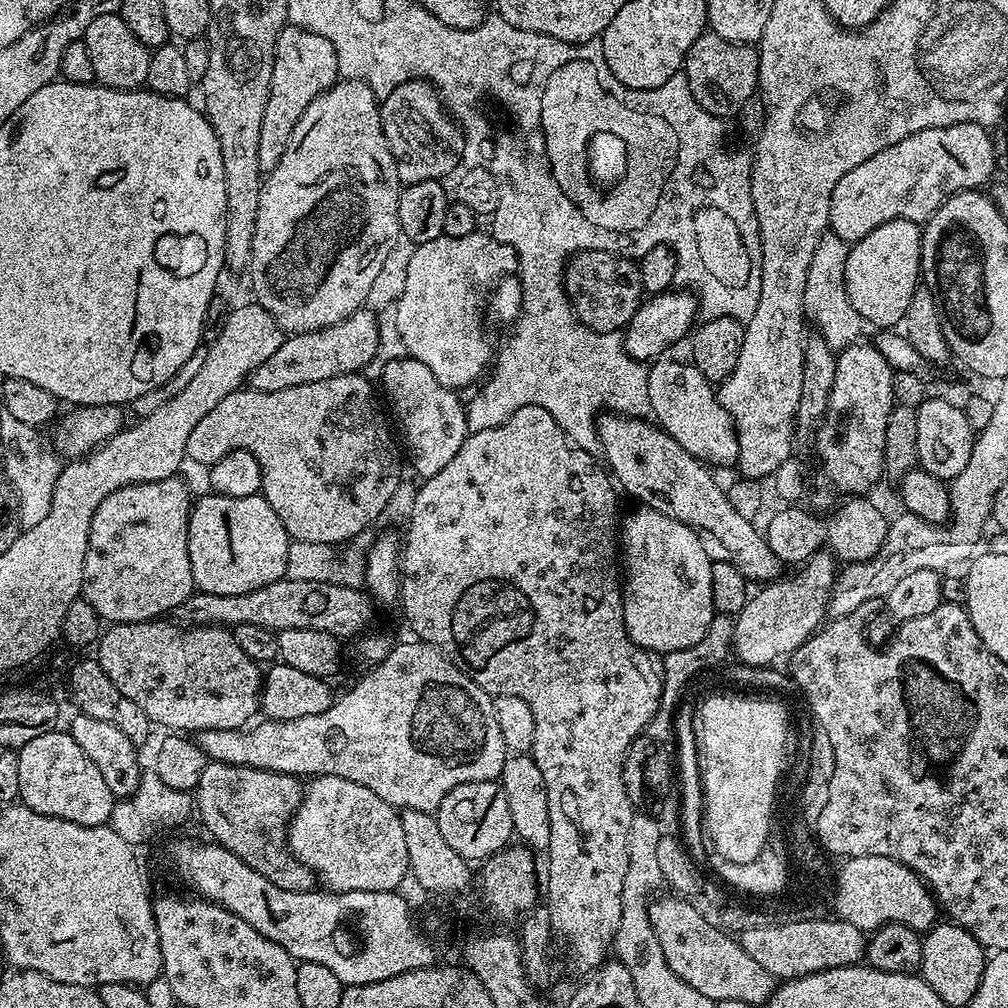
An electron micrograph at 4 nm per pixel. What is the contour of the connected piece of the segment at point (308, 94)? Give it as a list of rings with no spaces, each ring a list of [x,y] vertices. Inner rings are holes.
[[[285,26],[280,31],[276,37],[270,98],[266,102],[266,114],[262,114],[262,134],[258,137],[258,166],[261,173],[267,174],[276,169],[282,154],[286,154],[290,134],[294,134],[294,126],[298,126],[298,118],[302,118],[306,106],[337,83],[339,76],[334,46],[330,46],[322,34],[293,26]]]

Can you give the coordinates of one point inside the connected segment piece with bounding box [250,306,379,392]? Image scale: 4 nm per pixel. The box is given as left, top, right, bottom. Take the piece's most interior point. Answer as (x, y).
(348, 346)

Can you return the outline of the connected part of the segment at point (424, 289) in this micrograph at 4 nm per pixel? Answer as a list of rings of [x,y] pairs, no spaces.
[[[477,230],[462,238],[442,235],[430,242],[417,244],[407,267],[405,292],[396,300],[394,309],[398,333],[405,343],[407,355],[430,369],[430,374],[434,374],[444,388],[461,390],[467,384],[475,385],[485,375],[494,356],[494,348],[492,352],[488,336],[484,333],[490,293],[503,278],[516,271],[516,251],[508,244],[498,243],[487,231]]]

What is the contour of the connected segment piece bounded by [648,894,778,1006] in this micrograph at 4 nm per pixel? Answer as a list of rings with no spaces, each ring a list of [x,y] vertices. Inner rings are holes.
[[[675,894],[667,895],[657,895],[649,903],[648,917],[670,970],[674,970],[682,982],[694,986],[698,994],[706,994],[706,998],[711,1000],[730,998],[754,1002],[757,1006],[767,1005],[778,987],[778,981],[770,974],[770,970],[762,970],[762,965],[754,962],[754,958],[742,950],[735,935],[710,926],[710,922],[706,922],[706,918],[694,910],[689,900]]]

